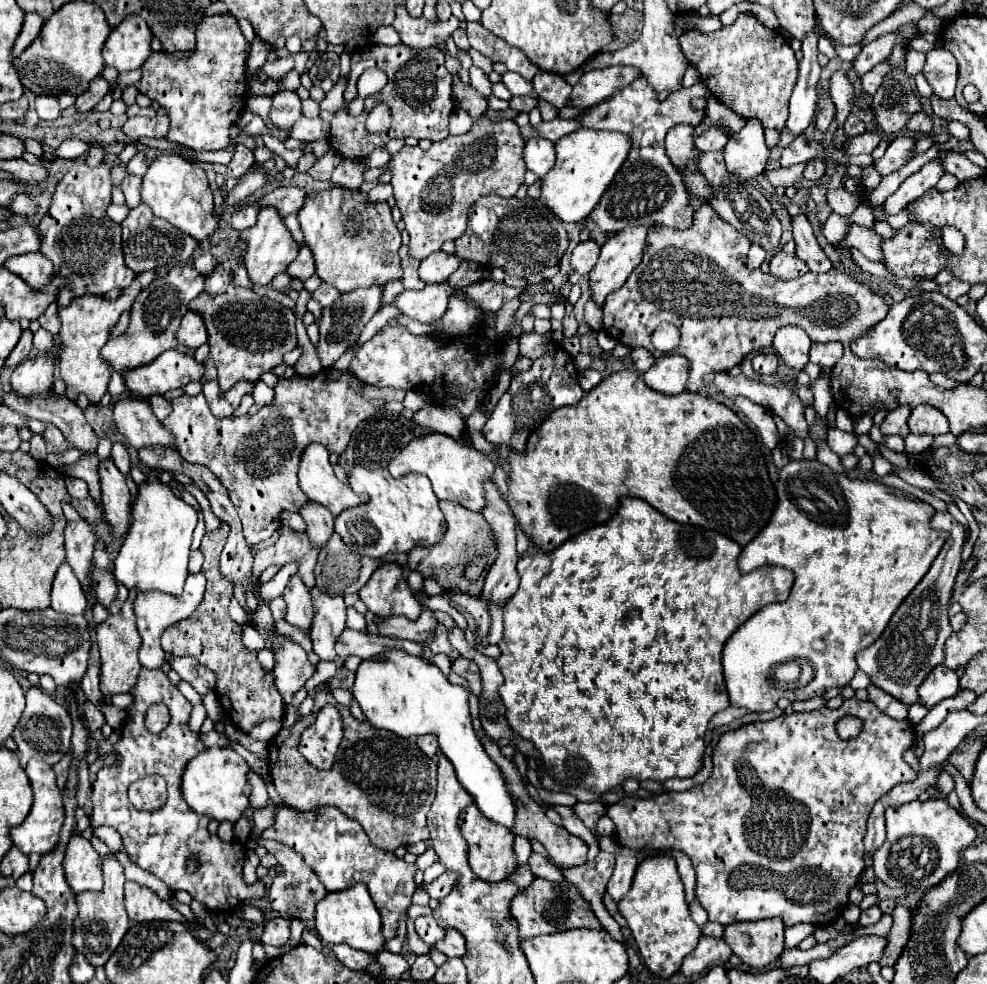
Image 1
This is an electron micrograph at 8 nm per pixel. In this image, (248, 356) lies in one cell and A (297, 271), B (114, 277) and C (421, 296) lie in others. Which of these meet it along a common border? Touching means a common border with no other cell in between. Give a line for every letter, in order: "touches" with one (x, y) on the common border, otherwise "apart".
A: apart
B: apart
C: apart

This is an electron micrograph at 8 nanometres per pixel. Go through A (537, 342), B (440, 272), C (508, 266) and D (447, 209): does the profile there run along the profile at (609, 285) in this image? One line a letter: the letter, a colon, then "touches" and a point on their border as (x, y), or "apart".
A: apart
B: apart
C: apart
D: apart

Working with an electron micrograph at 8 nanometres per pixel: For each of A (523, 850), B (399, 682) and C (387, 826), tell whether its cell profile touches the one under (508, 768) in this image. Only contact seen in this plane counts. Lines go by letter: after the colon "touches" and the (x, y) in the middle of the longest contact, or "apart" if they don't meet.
A: touches (522, 836)
B: touches (498, 766)
C: apart

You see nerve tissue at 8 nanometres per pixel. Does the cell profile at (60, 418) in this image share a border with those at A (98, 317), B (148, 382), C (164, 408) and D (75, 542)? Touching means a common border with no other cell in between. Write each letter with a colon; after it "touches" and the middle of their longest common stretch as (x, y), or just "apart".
A: touches (69, 398)
B: apart
C: apart
D: apart

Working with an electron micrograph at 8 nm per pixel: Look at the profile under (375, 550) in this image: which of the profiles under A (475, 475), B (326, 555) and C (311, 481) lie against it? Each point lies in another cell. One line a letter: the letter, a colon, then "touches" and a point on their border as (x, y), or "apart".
A: touches (416, 473)
B: touches (355, 550)
C: touches (359, 493)

